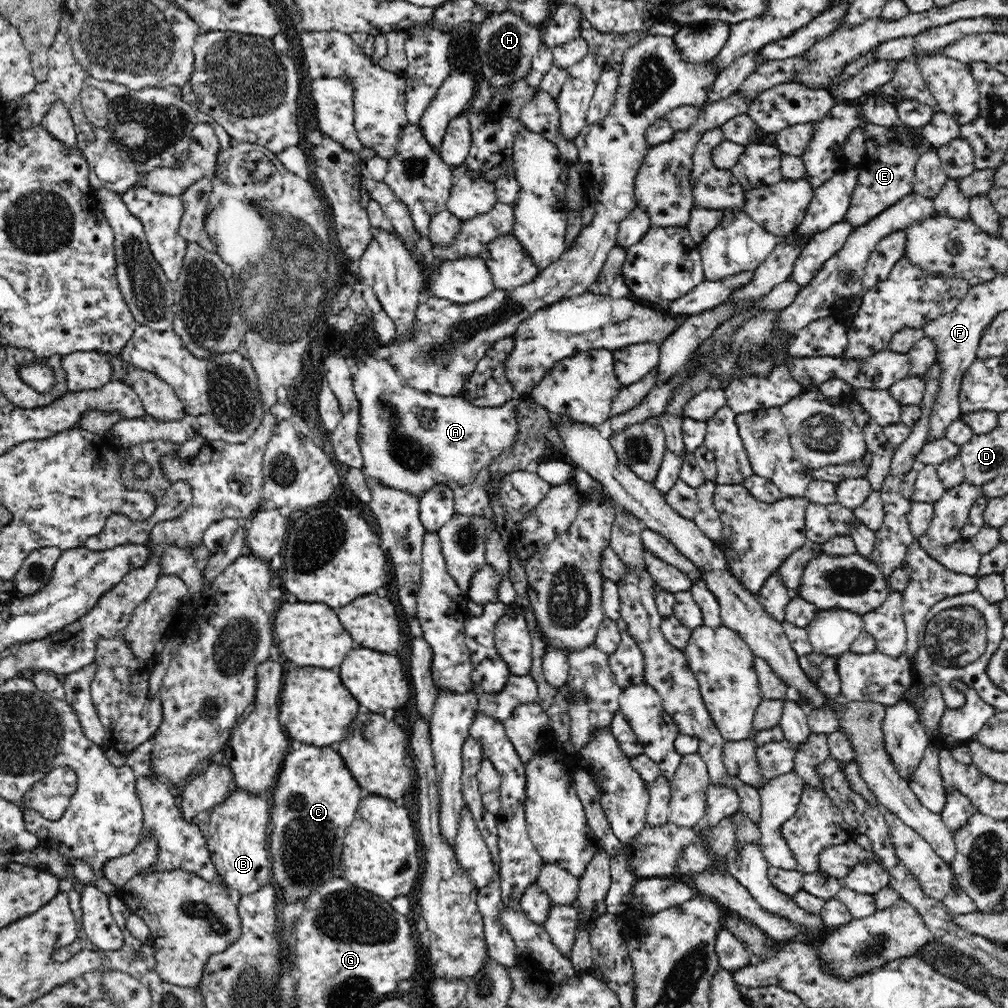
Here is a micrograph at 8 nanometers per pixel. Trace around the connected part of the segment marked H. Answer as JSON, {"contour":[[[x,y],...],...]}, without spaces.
{"contour":[[[506,10],[498,15],[490,14],[480,23],[479,52],[482,74],[494,87],[511,87],[513,82],[526,78],[531,60],[541,48],[542,38],[537,26]]]}

